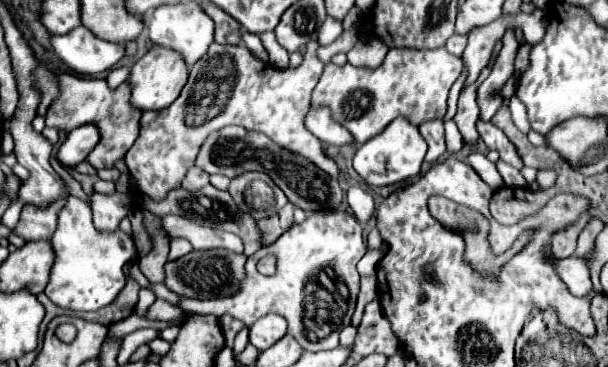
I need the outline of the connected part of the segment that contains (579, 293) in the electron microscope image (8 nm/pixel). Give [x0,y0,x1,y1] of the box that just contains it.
[550,257,592,297]

